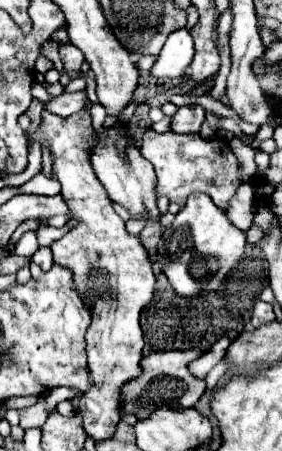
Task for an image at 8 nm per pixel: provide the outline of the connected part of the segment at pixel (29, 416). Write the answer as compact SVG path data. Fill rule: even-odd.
M44 396L38 400L38 404L34 404L30 408L24 408L24 410L18 410L18 414L20 414L20 426L24 430L40 428L46 422L46 418L48 418L46 406L44 406Z

